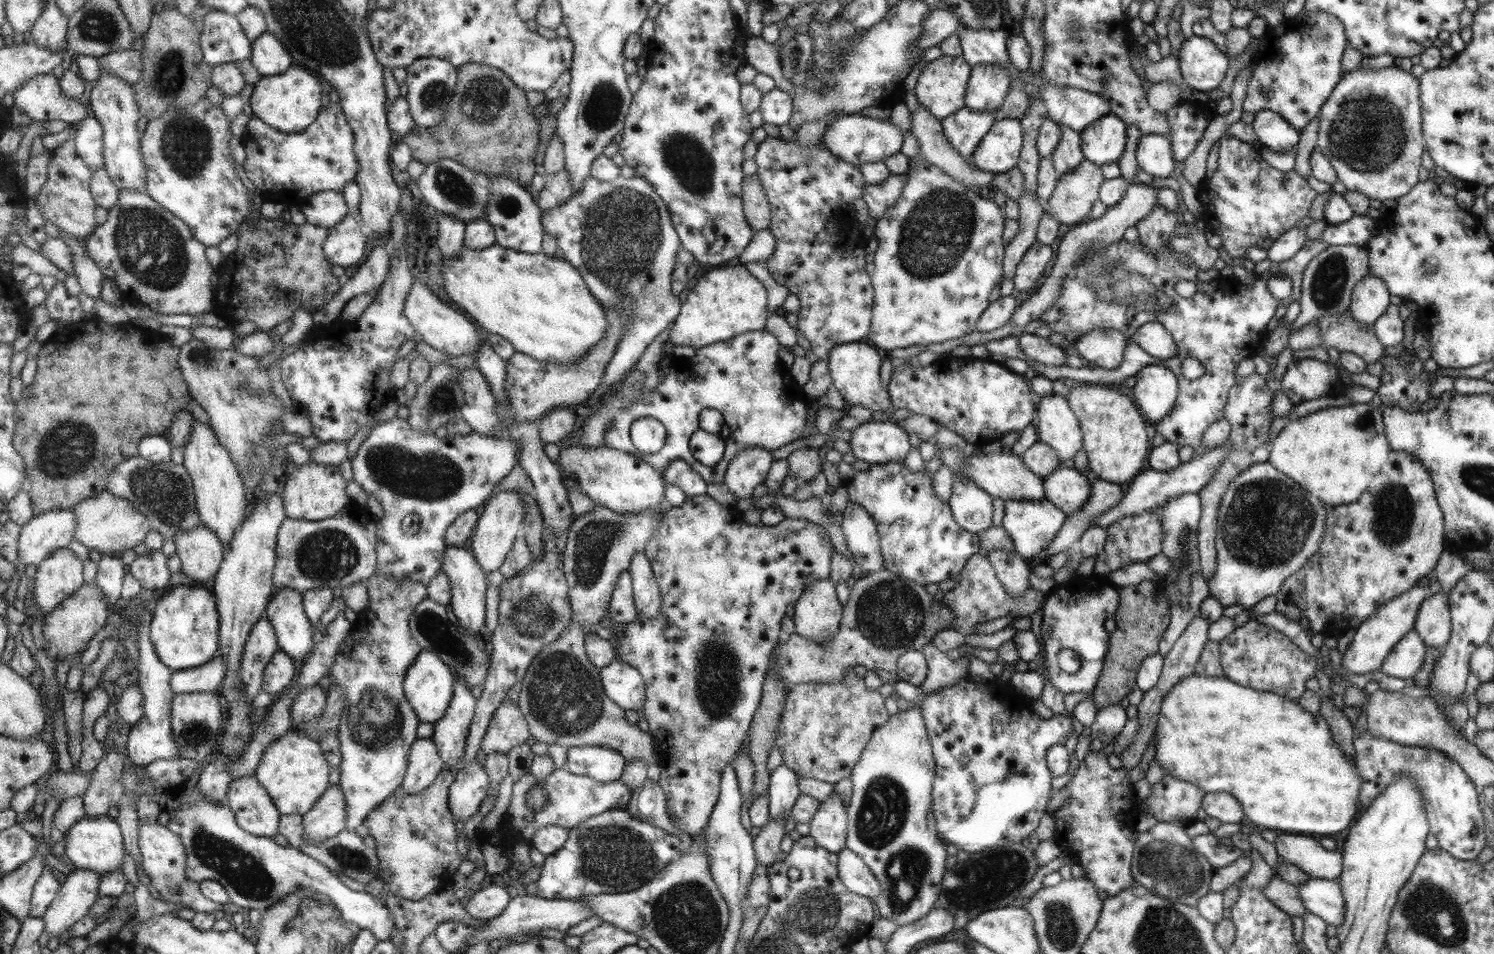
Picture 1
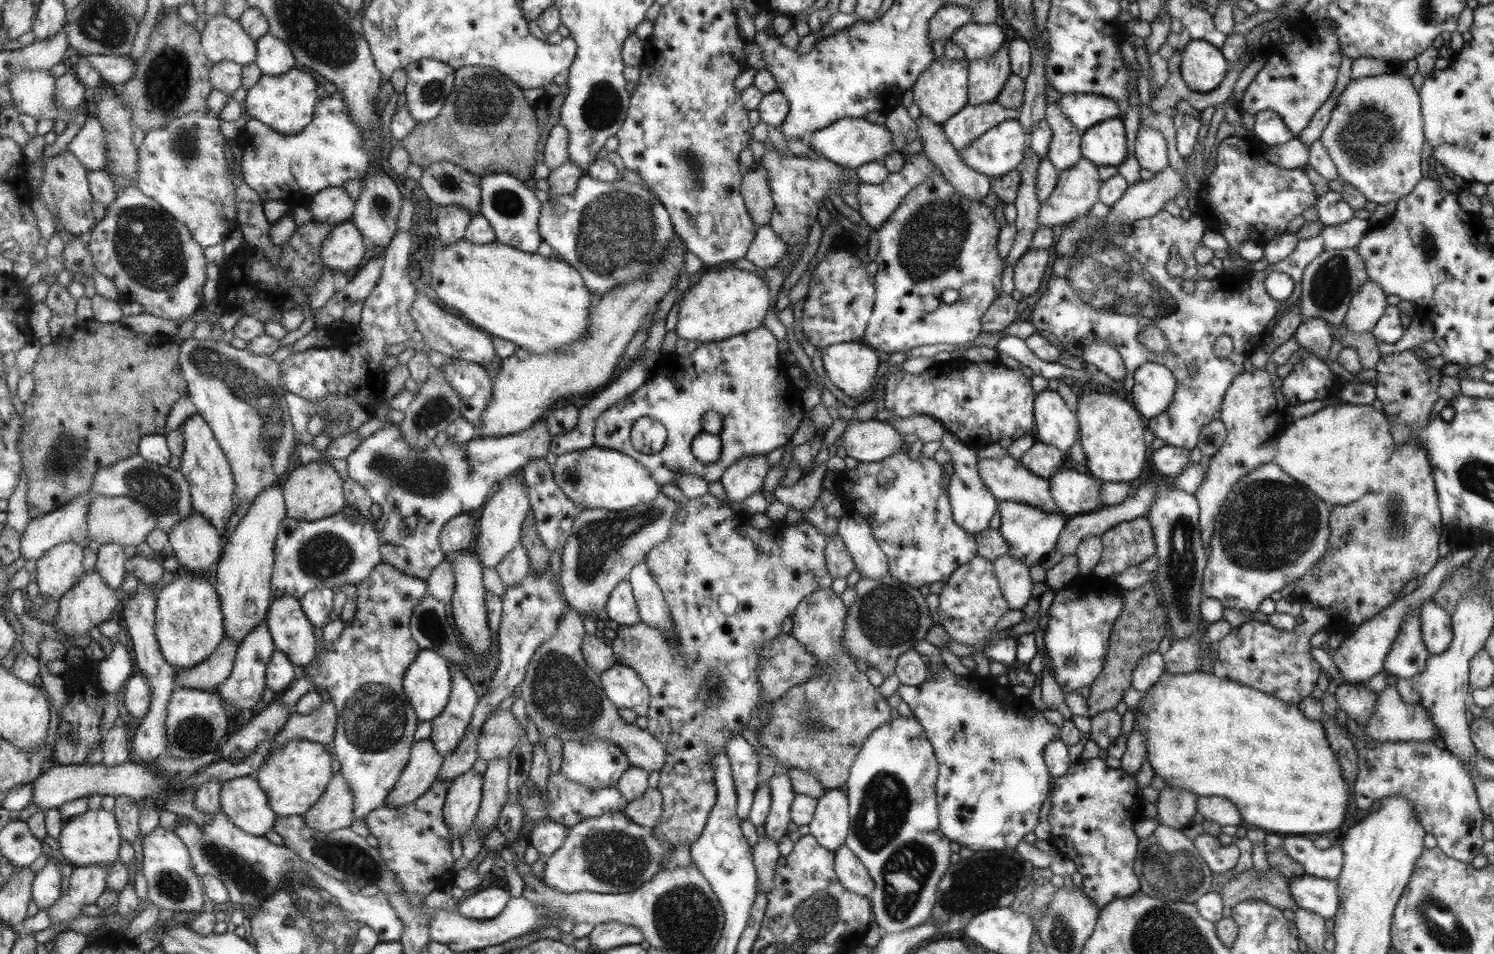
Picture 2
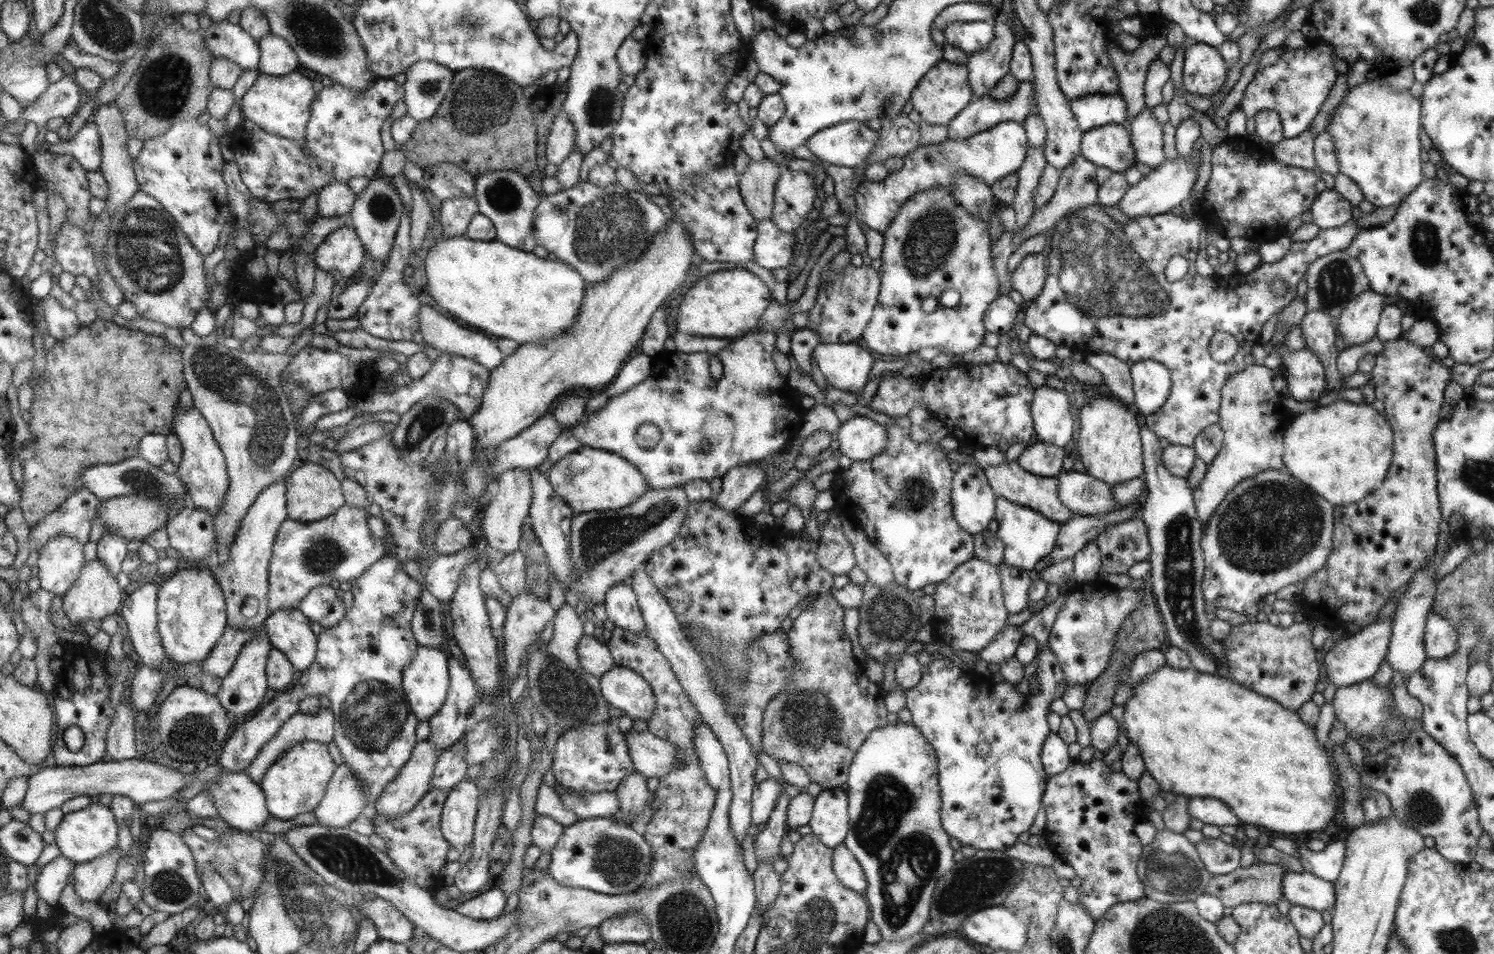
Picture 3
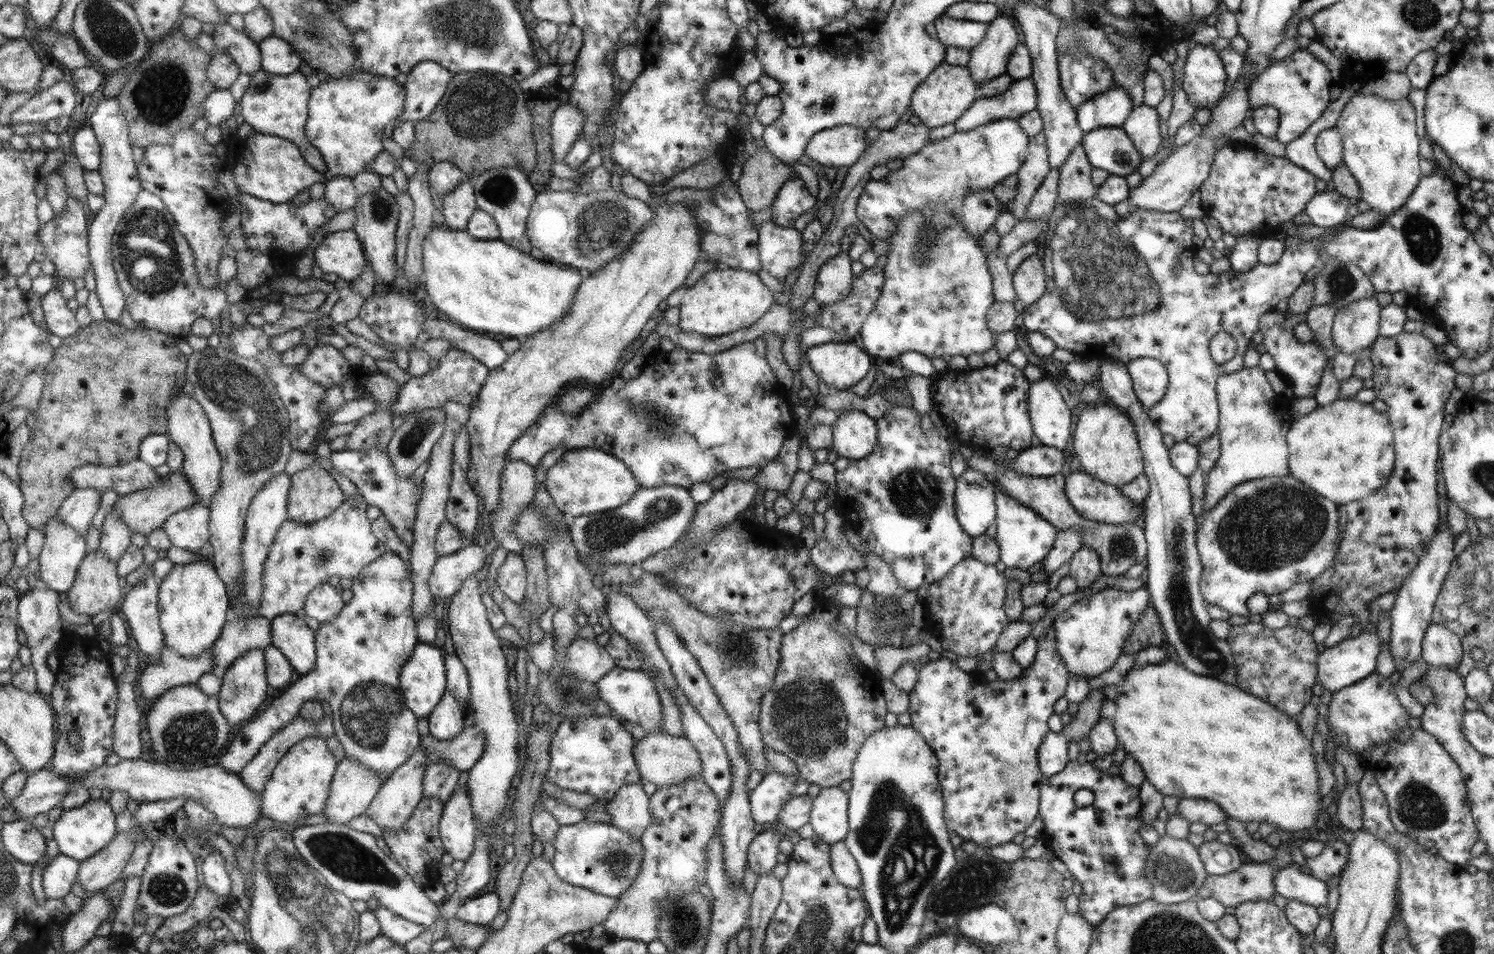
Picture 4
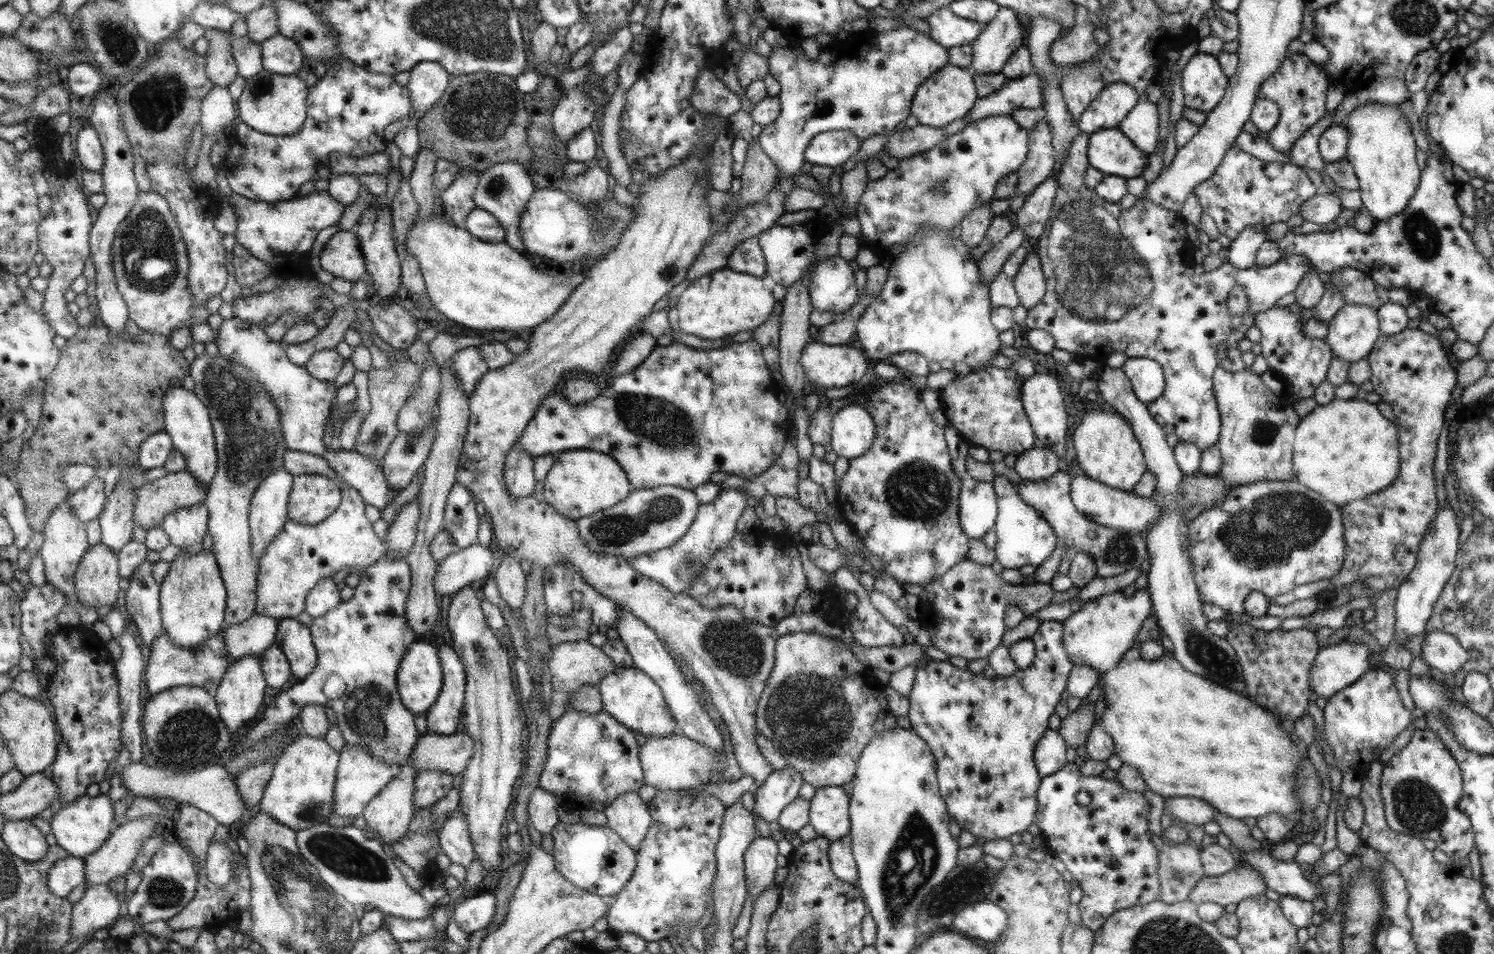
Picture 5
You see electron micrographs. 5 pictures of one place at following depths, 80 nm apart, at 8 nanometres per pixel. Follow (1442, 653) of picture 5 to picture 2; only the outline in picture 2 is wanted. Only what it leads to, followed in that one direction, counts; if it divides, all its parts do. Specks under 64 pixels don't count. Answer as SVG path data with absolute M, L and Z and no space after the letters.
M1427 601L1419 610L1419 624L1421 638L1429 655L1441 655L1450 648L1453 640L1453 626L1450 616L1435 605Z

